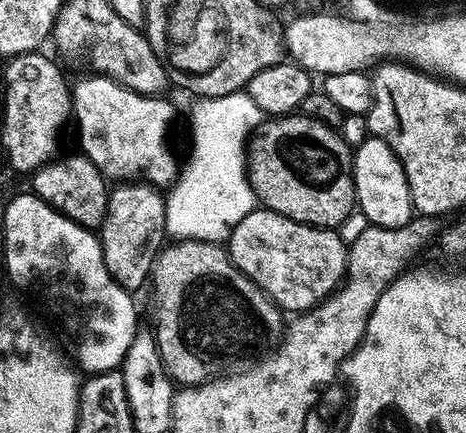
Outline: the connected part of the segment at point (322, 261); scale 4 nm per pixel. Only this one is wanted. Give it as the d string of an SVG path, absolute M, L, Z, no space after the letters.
M256 208L231 228L231 236L225 243L231 263L245 277L256 282L264 294L279 307L280 311L302 312L318 306L342 283L347 272L347 251L338 229L325 226L310 226L297 220L289 220L266 208Z

